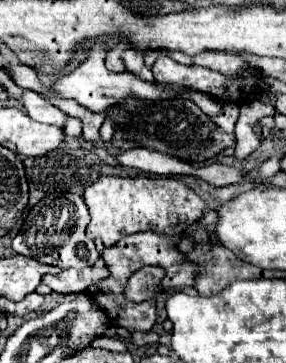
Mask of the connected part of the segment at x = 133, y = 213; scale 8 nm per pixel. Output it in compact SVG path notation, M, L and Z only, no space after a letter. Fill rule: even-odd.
M99 177L85 189L83 199L91 213L87 237L93 241L99 237L105 247L115 245L125 235L141 231L181 235L205 213L205 201L175 177Z

